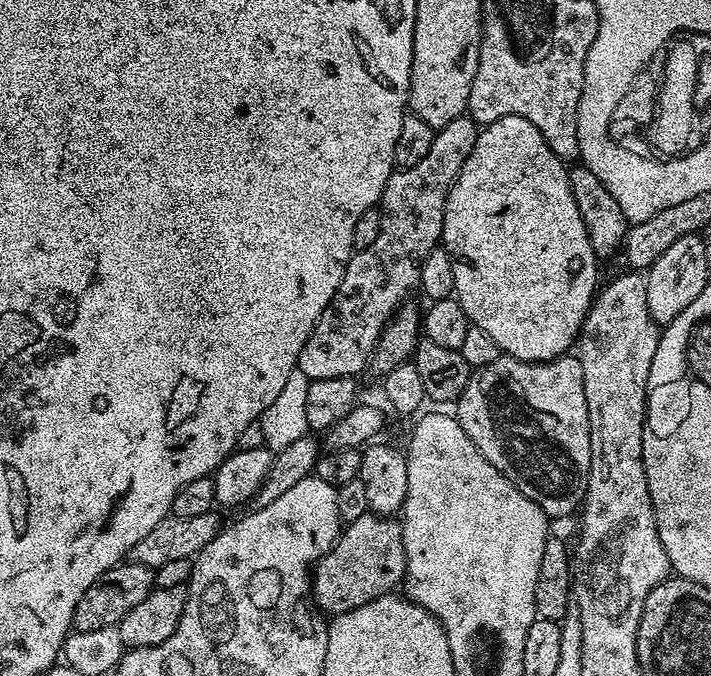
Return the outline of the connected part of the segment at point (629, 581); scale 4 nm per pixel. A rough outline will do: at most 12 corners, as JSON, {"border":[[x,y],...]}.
{"border":[[636,270],[578,337],[592,461],[570,596],[624,648],[672,563],[642,454],[660,332]]}

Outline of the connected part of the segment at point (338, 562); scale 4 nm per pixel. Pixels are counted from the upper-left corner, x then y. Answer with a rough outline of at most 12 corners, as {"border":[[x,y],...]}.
{"border":[[375,514],[343,525],[310,576],[338,617],[403,581],[404,533]]}

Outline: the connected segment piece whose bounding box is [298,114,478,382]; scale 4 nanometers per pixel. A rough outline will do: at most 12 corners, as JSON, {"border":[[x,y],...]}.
{"border":[[465,114],[393,171],[298,370],[359,377],[444,235],[478,135]]}

